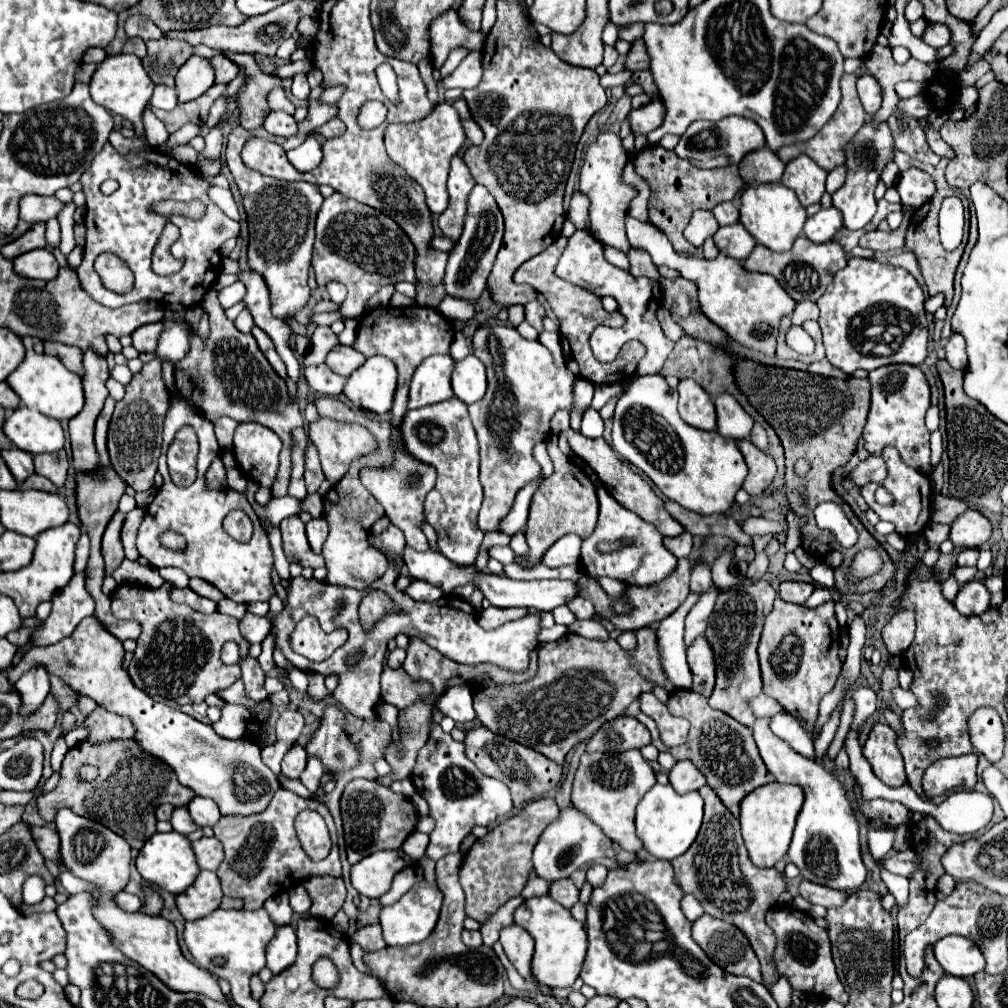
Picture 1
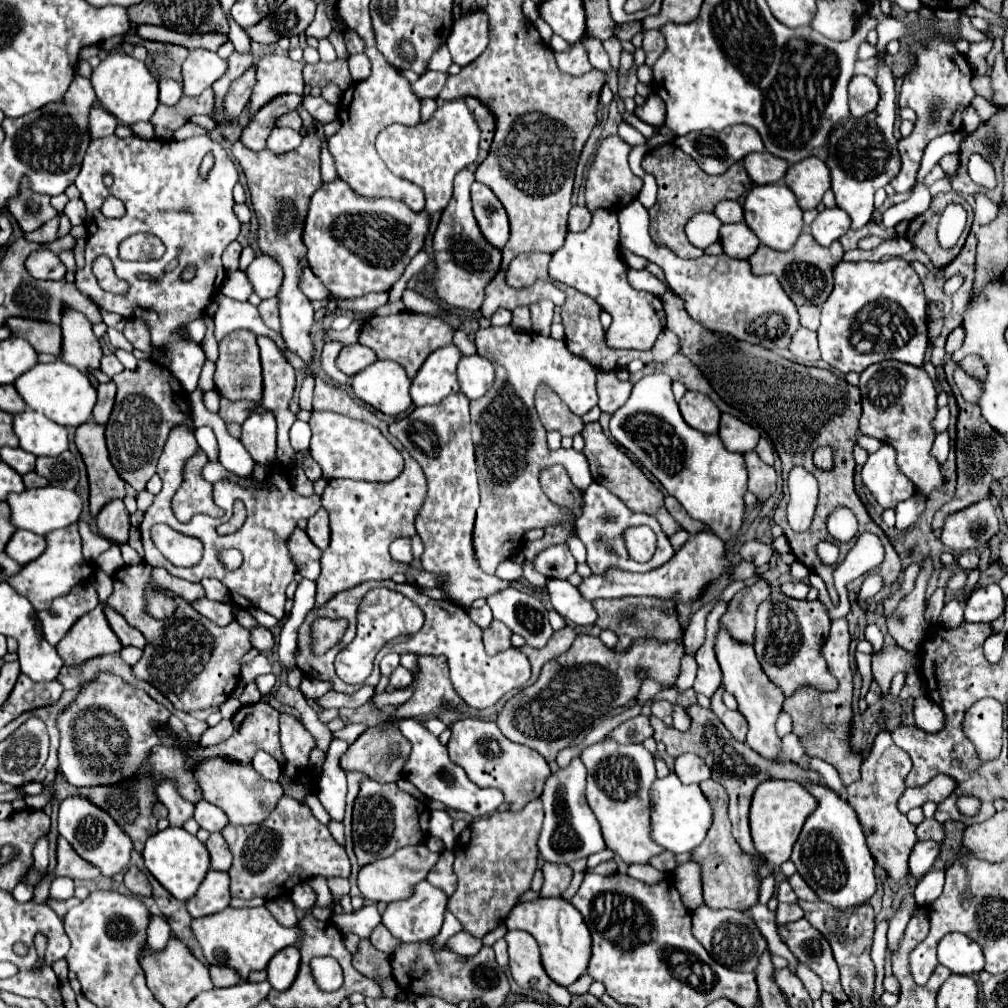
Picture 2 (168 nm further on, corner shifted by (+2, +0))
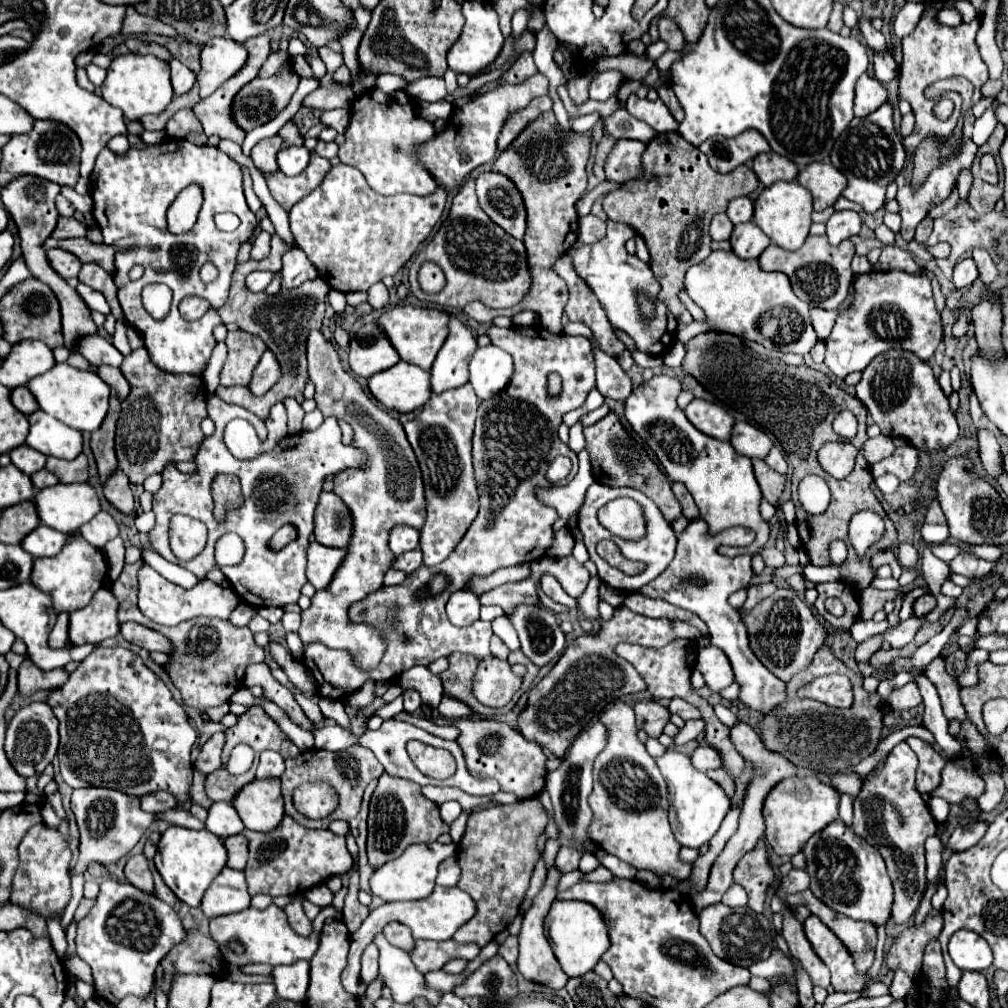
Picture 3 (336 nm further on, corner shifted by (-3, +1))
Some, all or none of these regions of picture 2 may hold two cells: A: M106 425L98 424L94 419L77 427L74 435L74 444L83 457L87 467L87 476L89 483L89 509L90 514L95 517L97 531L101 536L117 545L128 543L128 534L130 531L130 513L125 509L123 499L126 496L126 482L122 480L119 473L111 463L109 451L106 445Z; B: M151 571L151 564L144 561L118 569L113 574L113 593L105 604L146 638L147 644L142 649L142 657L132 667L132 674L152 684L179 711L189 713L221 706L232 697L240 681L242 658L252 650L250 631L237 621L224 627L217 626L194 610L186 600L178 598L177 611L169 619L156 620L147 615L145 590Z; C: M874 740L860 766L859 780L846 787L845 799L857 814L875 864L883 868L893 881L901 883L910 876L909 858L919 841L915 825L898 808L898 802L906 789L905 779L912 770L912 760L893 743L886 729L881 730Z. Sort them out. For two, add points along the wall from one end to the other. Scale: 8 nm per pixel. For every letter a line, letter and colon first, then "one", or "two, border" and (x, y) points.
A: two, border (122, 499), (119, 497), (111, 499), (95, 514), (95, 517)
B: one
C: one

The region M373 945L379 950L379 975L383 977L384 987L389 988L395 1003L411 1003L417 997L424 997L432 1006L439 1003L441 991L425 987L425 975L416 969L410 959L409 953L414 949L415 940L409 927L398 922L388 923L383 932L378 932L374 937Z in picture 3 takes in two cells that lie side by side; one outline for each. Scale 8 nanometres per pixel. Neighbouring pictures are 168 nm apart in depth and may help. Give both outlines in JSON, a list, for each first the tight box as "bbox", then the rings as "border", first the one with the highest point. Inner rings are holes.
[{"bbox":[383,922,415,954],"border":[[[391,922],[384,926],[383,930],[387,941],[392,945],[405,950],[408,954],[414,949],[415,940],[412,938],[410,928],[402,923]]]},{"bbox":[373,932,441,1006],"border":[[[378,932],[374,937],[373,945],[379,950],[379,975],[383,977],[384,987],[389,988],[391,998],[395,1003],[411,1003],[417,997],[424,997],[432,1006],[439,1003],[441,991],[425,987],[425,975],[416,969],[410,955],[405,950],[387,941],[383,932]]]}]

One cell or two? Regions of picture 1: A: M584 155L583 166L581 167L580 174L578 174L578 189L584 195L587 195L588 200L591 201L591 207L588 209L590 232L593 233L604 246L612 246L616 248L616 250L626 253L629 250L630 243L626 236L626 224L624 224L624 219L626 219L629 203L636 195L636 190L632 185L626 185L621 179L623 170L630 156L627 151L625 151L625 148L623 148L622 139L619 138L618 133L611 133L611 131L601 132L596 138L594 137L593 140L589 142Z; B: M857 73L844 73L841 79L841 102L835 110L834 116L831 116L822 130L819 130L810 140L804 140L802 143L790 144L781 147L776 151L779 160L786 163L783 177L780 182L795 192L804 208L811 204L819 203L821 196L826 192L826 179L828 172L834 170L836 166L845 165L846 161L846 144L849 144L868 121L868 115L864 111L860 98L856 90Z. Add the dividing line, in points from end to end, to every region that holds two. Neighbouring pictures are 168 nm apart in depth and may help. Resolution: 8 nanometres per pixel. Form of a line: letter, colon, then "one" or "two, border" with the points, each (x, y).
A: one
B: two, border (786, 163), (799, 154), (805, 154), (827, 173)

